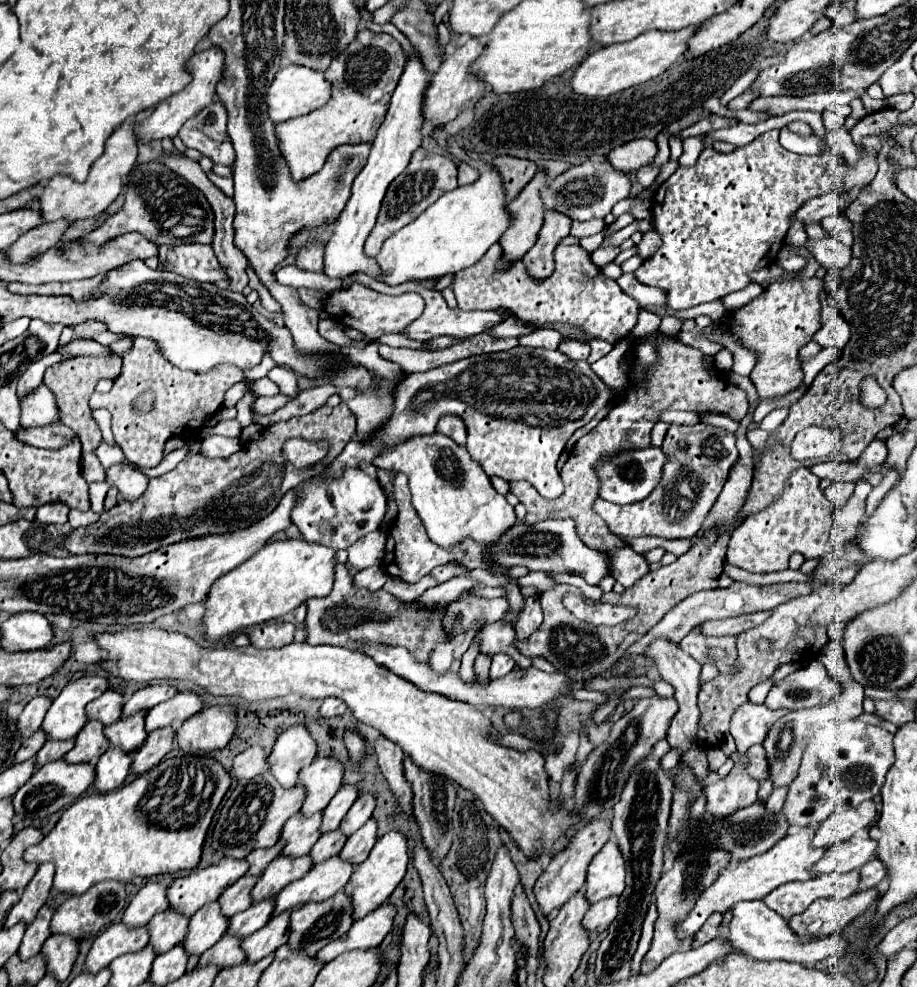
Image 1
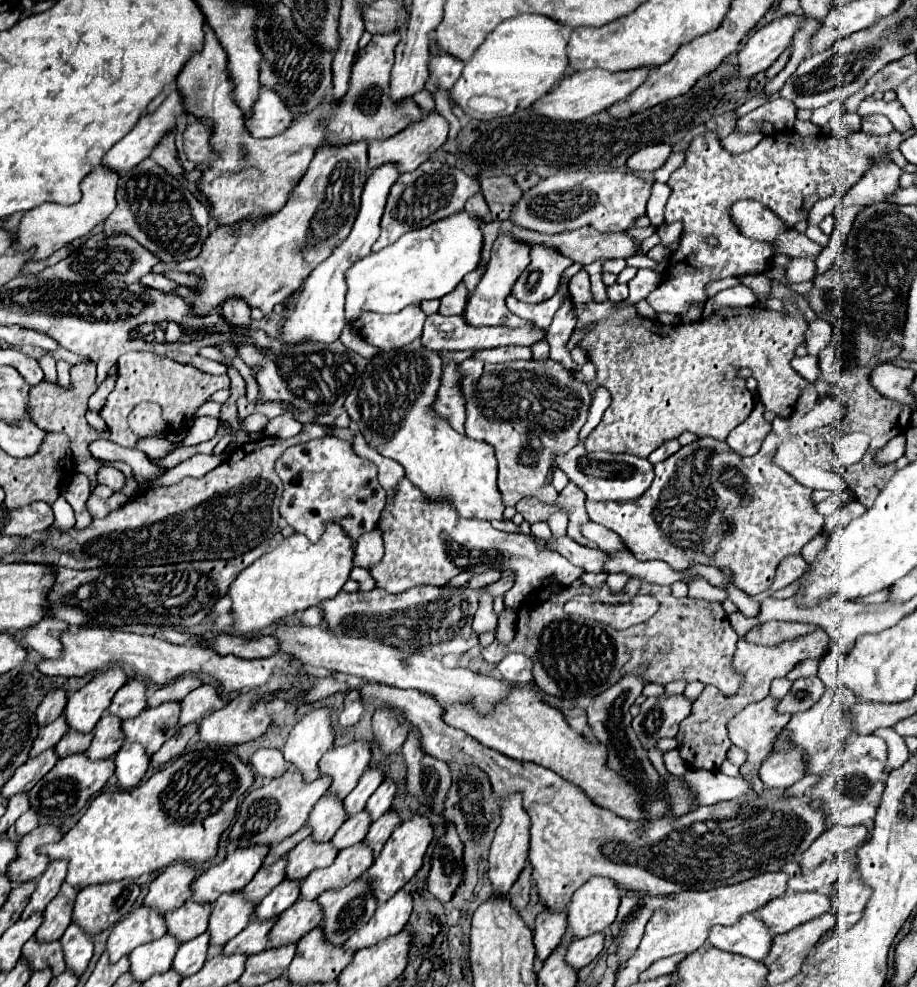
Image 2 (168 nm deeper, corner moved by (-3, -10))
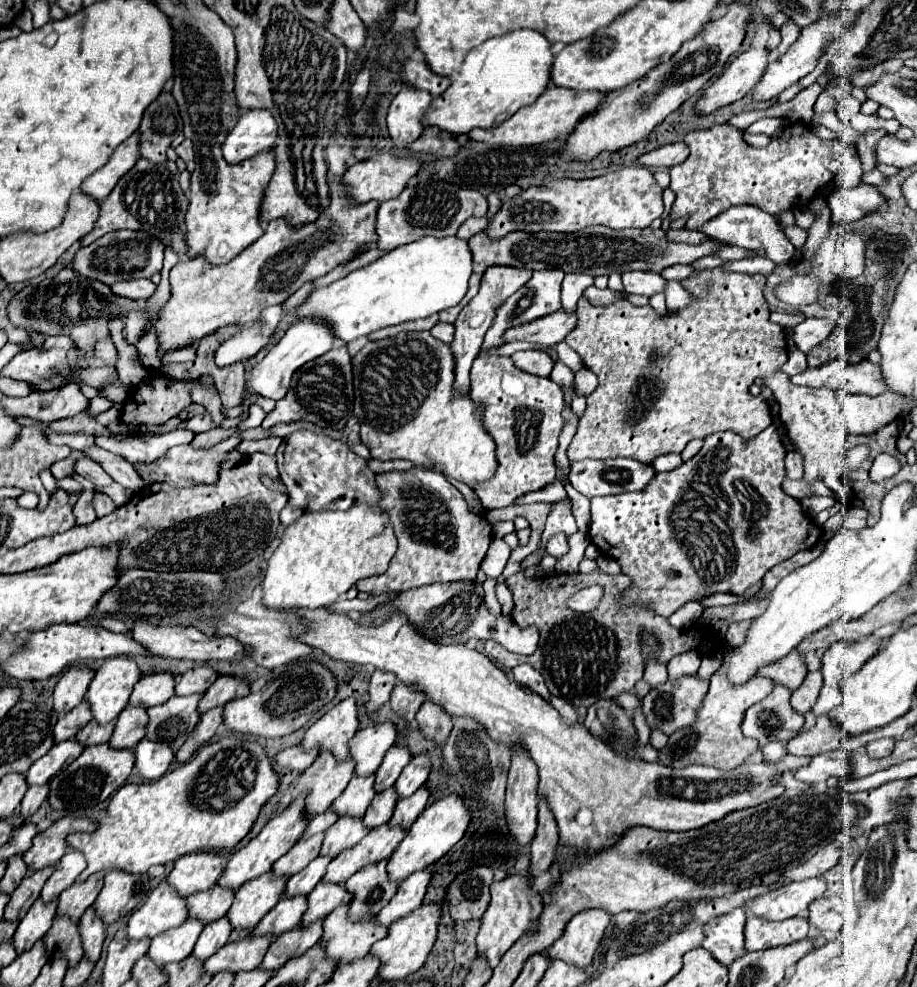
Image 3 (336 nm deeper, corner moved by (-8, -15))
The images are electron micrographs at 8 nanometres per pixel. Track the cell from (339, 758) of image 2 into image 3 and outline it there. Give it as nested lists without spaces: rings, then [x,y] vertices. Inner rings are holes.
[[[381,723],[359,731],[351,739],[351,759],[355,761],[355,773],[359,777],[373,775],[381,765],[387,749],[395,743],[395,727],[391,723]]]

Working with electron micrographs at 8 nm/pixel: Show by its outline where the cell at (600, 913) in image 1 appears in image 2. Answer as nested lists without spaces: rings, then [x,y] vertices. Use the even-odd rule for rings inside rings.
[[[592,934],[590,938],[582,938],[580,942],[572,942],[566,950],[566,956],[564,956],[566,964],[572,966],[574,970],[584,968],[602,952],[602,942],[604,942],[604,934]]]

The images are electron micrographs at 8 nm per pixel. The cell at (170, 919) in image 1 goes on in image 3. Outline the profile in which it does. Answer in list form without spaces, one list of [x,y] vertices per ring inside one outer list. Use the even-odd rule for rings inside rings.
[[[219,885],[203,891],[203,893],[195,893],[187,899],[187,911],[189,917],[199,919],[201,923],[213,923],[215,919],[225,917],[225,913],[229,911],[233,901],[233,891],[231,889],[223,889]]]

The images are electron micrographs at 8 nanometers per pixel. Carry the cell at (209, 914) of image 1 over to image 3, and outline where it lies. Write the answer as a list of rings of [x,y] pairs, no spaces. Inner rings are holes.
[[[267,873],[253,879],[251,883],[245,883],[245,887],[235,893],[233,905],[227,911],[227,919],[233,929],[251,931],[261,921],[261,917],[281,899],[285,881],[287,879],[277,879]]]

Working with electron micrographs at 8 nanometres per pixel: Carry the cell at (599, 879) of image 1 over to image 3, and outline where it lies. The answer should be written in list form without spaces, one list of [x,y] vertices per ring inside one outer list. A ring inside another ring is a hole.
[[[599,909],[581,911],[575,915],[575,919],[571,919],[571,923],[567,923],[563,935],[547,949],[547,955],[551,959],[563,959],[577,967],[589,965],[601,945],[611,917],[613,915],[607,915],[607,911]]]

